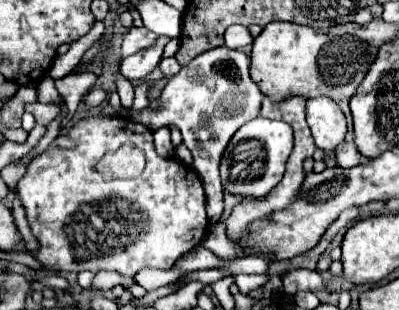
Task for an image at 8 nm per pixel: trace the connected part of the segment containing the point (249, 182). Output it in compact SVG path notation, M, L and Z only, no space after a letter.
M262 116L246 122L232 136L220 160L220 178L224 190L230 194L254 198L268 194L268 190L272 190L280 182L290 152L292 152L292 128L288 124L280 120L268 120Z

